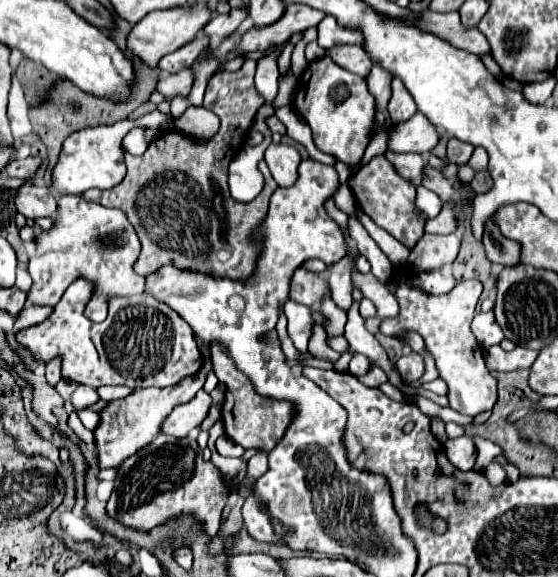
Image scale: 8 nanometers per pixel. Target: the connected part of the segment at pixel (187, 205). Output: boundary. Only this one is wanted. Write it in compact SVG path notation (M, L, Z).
M247 59L239 71L215 73L209 79L203 107L217 113L217 117L221 119L221 127L207 143L195 143L189 135L183 135L181 131L175 131L175 129L165 131L155 141L149 143L149 147L143 155L131 155L129 151L123 149L127 173L119 185L115 185L113 189L107 189L107 191L89 189L89 191L81 193L83 199L97 201L101 205L117 207L117 209L125 211L129 223L133 223L137 237L141 239L141 255L139 255L137 263L133 265L133 269L139 271L139 275L149 275L165 263L175 265L175 267L215 273L215 275L223 275L223 277L231 277L231 279L247 279L253 273L259 247L257 245L253 247L253 243L249 241L249 235L257 227L257 223L261 223L265 219L267 209L269 209L269 199L271 199L273 191L277 189L277 183L273 181L267 165L263 161L259 161L259 171L265 177L265 185L263 185L263 191L251 203L231 203L231 195L229 195L229 187L227 187L229 157L233 157L243 147L247 133L253 127L255 115L257 115L259 107L263 105L263 97L259 95L259 91L255 89L255 83L253 83L253 75L255 75L255 61Z

